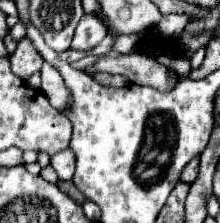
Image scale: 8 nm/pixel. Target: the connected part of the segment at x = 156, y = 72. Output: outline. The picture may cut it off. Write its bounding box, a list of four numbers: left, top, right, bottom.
[87,53,179,93]

